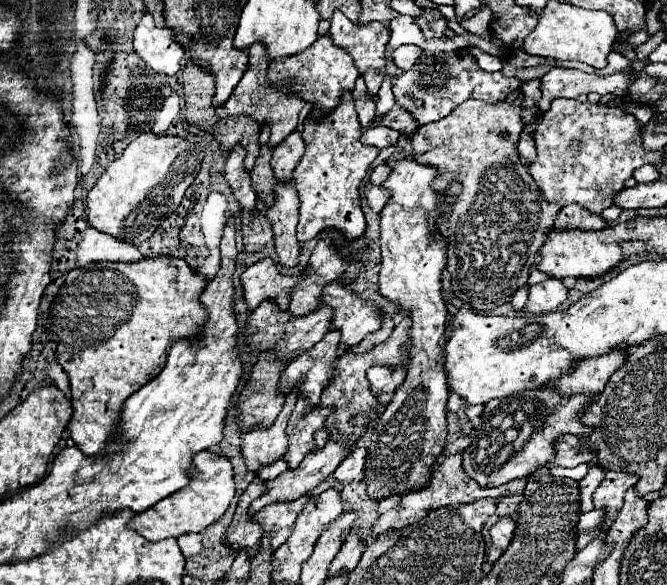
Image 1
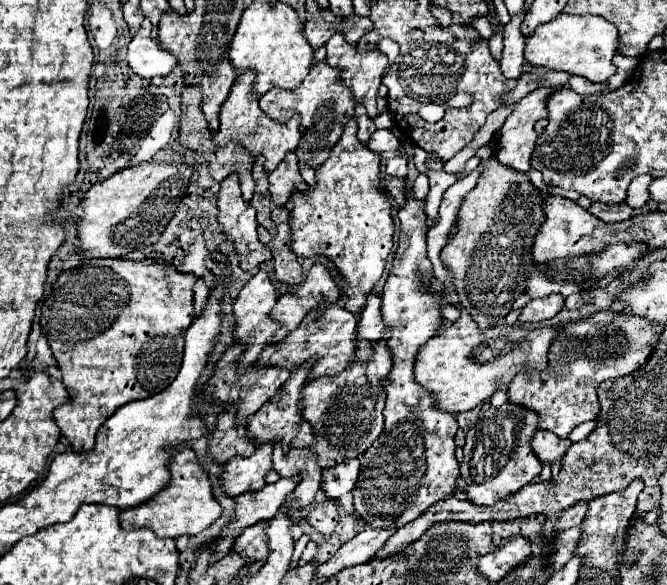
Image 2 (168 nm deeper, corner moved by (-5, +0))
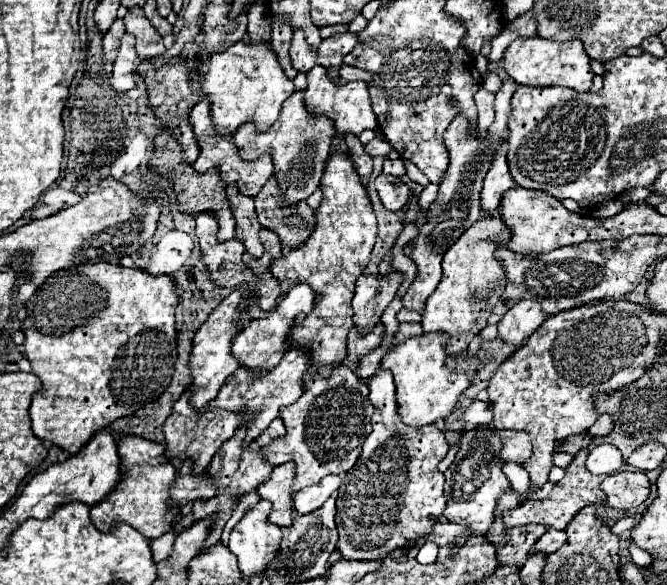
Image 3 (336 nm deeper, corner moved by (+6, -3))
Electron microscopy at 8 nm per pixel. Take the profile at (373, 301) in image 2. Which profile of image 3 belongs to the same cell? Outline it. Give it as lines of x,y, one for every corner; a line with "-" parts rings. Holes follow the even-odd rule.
402,272
388,274
362,274
356,282
356,294
352,300
354,308
354,324
360,332
368,332
380,318
396,296
404,280
-
394,280
394,282
390,282

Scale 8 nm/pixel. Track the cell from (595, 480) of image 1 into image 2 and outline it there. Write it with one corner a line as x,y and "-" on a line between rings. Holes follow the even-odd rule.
575,503
575,507
563,511
563,515
557,519
555,527
561,529
561,531
571,529
571,527
575,527
575,525
579,525
583,521
585,513
587,513
587,503

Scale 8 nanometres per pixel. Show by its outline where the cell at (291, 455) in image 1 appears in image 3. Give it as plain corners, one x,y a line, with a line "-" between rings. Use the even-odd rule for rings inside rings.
280,464
272,470
270,480
258,488
260,498
272,502
270,522
276,526
292,524
292,482
294,482
294,464

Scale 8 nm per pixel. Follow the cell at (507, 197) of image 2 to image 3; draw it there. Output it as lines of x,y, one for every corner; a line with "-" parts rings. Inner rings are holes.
480,216
480,220
468,228
454,246
444,254
442,260
442,280
438,288
432,292
432,296
426,302
426,310
422,314
422,330
428,332
444,332
448,334
446,342
446,354
460,356
460,352
468,350
468,344
474,336
480,334
480,330
486,328
486,320
492,314
492,308
500,300
504,286
506,286
506,274
500,262
494,258
496,246
506,246
510,240
510,230
500,220
500,216

